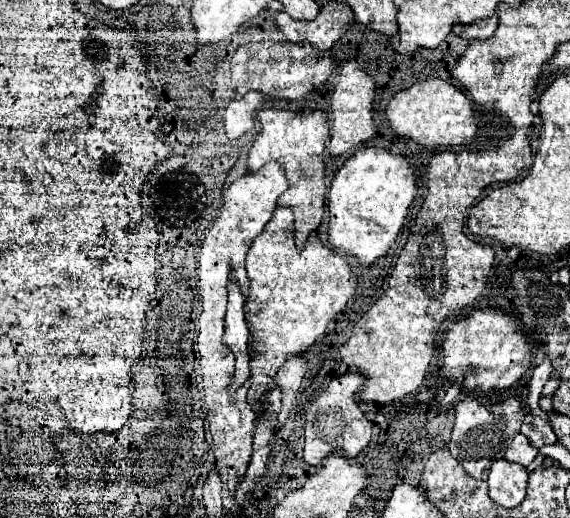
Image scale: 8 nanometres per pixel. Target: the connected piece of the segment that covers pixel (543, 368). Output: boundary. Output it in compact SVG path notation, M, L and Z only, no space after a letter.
M544 360L542 364L538 364L534 368L534 374L530 378L530 386L528 386L528 396L526 396L526 406L528 406L528 412L532 415L540 416L541 418L549 418L549 413L544 412L538 406L540 402L540 392L542 392L542 386L548 382L550 378L550 372L552 372L552 366L548 360Z

